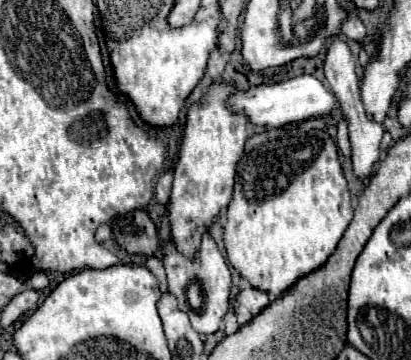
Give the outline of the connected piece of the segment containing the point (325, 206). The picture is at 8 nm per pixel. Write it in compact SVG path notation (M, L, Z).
M295 125L251 135L245 143L243 157L237 163L235 193L225 217L227 223L223 237L229 263L255 289L273 299L283 297L301 277L317 271L333 255L339 239L351 223L351 197L335 141L325 131L303 131Z

